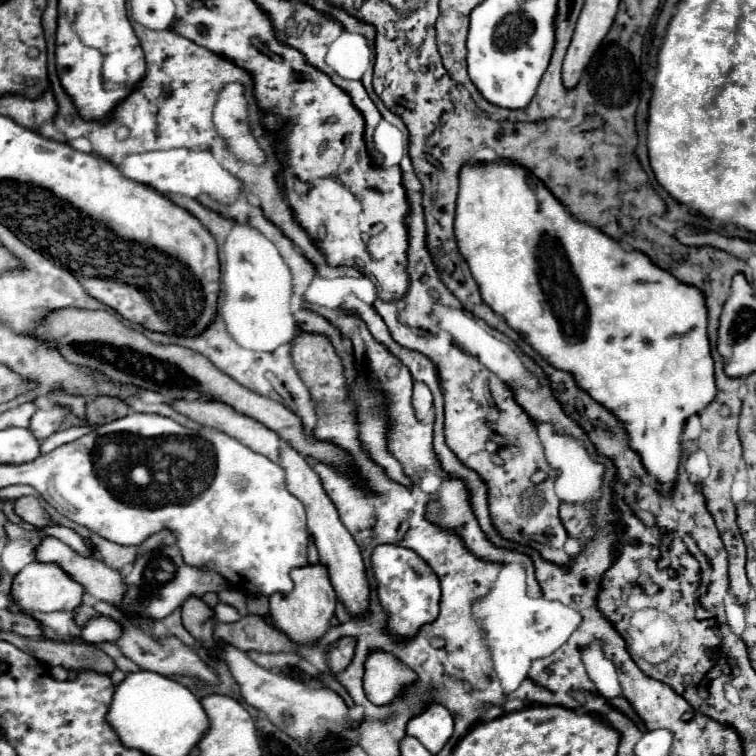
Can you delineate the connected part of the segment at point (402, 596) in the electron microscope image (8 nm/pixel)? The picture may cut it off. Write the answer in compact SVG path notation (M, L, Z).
M377 545L371 553L371 569L377 581L377 597L387 611L387 627L395 641L403 643L413 639L423 625L429 625L439 615L439 601L441 601L441 583L433 569L413 551L401 545Z

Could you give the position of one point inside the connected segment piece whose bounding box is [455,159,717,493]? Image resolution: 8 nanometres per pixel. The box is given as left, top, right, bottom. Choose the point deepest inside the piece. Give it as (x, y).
(634, 336)

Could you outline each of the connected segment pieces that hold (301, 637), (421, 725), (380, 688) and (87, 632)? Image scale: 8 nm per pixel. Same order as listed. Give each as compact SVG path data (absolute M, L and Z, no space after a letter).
M317 561L313 565L305 565L305 567L295 567L291 571L291 579L295 581L295 587L291 593L287 593L287 595L273 593L269 597L269 607L271 607L269 623L275 625L277 629L281 629L283 633L287 633L293 641L309 643L313 639L319 639L327 631L329 621L335 615L337 593L331 585L329 571L321 561Z
M429 705L419 717L407 723L407 735L417 737L429 753L437 755L453 735L453 717L441 705Z
M371 653L365 663L365 693L375 705L391 703L413 679L415 673L389 653Z
M99 615L95 619L91 619L83 629L81 629L81 637L85 643L115 643L119 637L123 635L123 625L111 617Z

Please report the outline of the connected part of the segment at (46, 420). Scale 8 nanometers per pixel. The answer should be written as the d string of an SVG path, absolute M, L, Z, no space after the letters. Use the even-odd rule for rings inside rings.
M53 405L47 411L37 411L31 419L29 429L37 435L37 439L47 439L61 427L67 413L69 413L69 407L65 405Z

